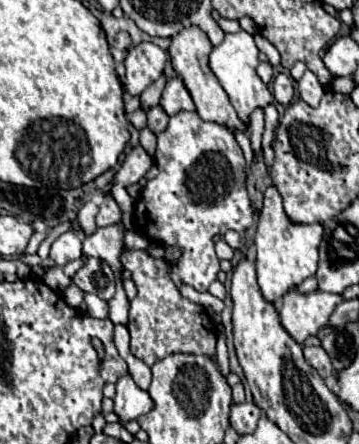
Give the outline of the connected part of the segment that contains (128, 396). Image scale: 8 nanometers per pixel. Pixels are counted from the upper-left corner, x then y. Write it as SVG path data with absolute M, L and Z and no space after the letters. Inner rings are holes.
M123 374L121 380L117 380L117 394L115 394L115 414L121 418L121 422L127 420L137 420L141 414L153 410L153 400L151 396L141 390L131 374Z

